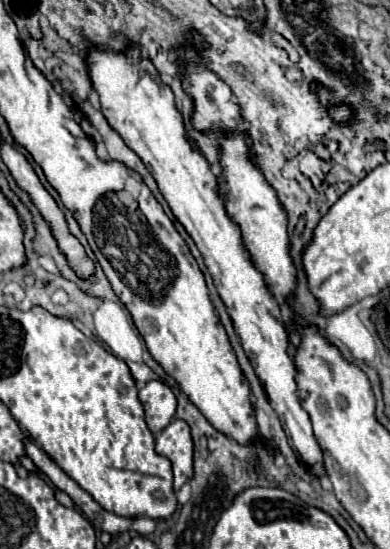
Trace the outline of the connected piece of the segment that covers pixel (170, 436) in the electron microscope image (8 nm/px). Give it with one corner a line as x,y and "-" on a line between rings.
175,418
155,440
155,452
165,456
173,468
173,490
177,492
193,476
193,440
189,424

